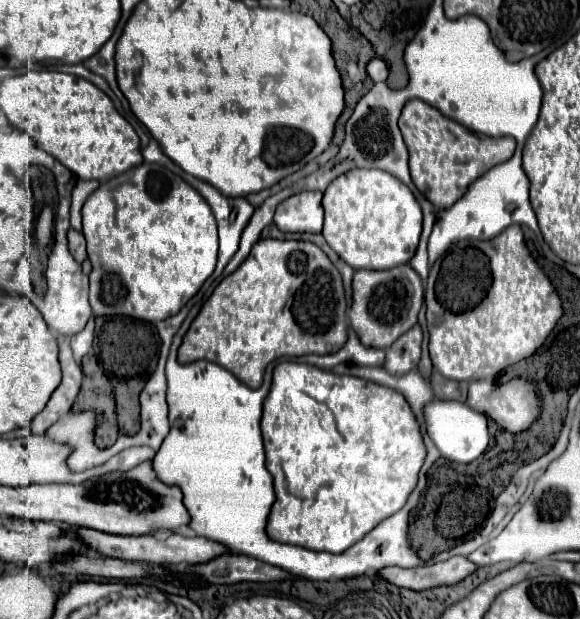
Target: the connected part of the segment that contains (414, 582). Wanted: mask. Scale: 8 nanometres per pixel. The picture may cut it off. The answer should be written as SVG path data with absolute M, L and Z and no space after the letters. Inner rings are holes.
M456 555L450 557L448 561L442 563L432 563L432 565L420 565L412 569L402 569L402 567L386 567L384 571L378 571L378 577L384 581L412 589L412 591L426 591L428 587L442 587L442 585L452 585L460 583L468 575L476 573L478 565L474 565L468 557Z

